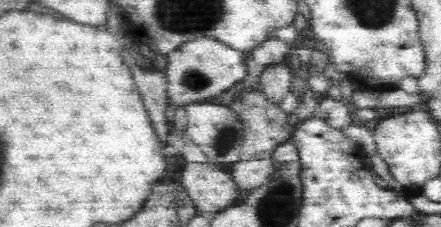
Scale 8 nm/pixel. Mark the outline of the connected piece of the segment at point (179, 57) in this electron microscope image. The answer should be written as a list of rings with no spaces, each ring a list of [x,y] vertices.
[[[208,35],[183,42],[178,50],[173,50],[167,56],[164,58],[163,74],[166,79],[169,122],[177,110],[184,110],[190,103],[202,103],[219,96],[236,83],[246,80],[249,74],[243,51]]]

